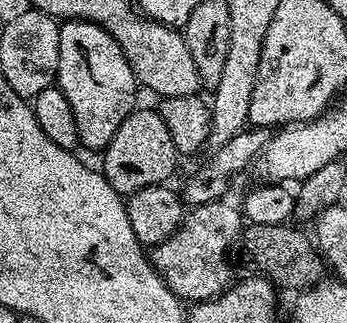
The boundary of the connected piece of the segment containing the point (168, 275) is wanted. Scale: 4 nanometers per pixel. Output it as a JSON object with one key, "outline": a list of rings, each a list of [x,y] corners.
{"outline":[[[223,200],[193,207],[172,236],[149,251],[150,265],[178,299],[190,304],[206,302],[209,298],[218,297],[231,281],[226,271],[226,257],[239,241],[244,219],[239,207],[229,206],[228,203]]]}

